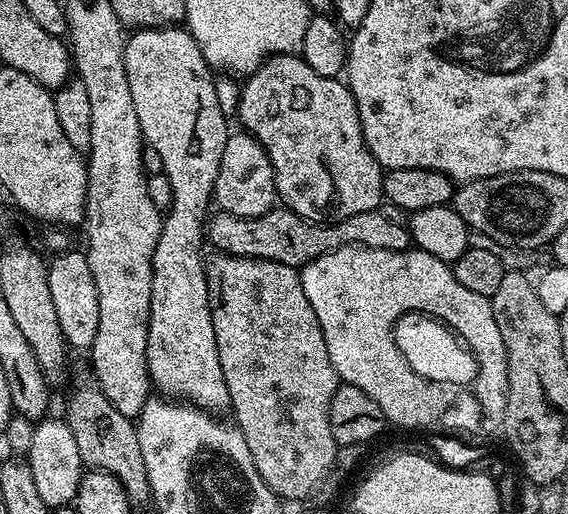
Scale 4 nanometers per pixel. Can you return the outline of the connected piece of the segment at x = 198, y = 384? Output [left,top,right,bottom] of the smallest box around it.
[124,26,232,413]

